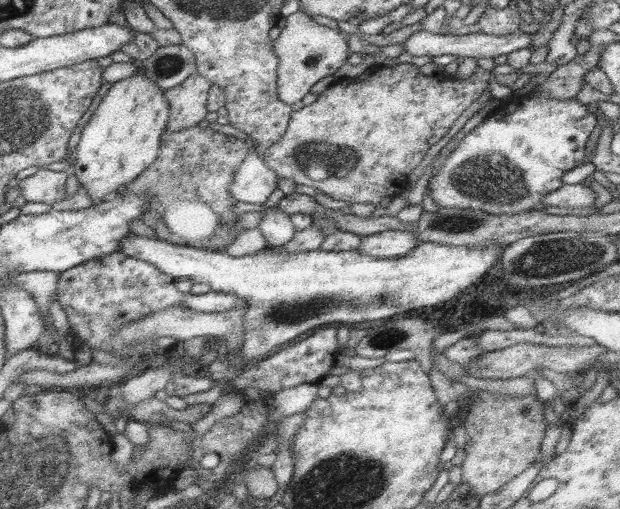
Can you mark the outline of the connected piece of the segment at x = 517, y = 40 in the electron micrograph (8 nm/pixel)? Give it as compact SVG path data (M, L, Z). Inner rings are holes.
M418 30L414 31L411 35L401 43L401 49L408 55L414 55L414 57L422 57L422 55L428 55L428 57L436 57L437 55L456 55L462 57L473 58L493 58L497 55L506 55L511 51L528 47L530 44L530 37L532 32L523 32L519 30L518 33L509 33L508 35L488 35L486 33L474 32L461 35L452 35L450 33L446 35L438 33L430 33L429 31Z

